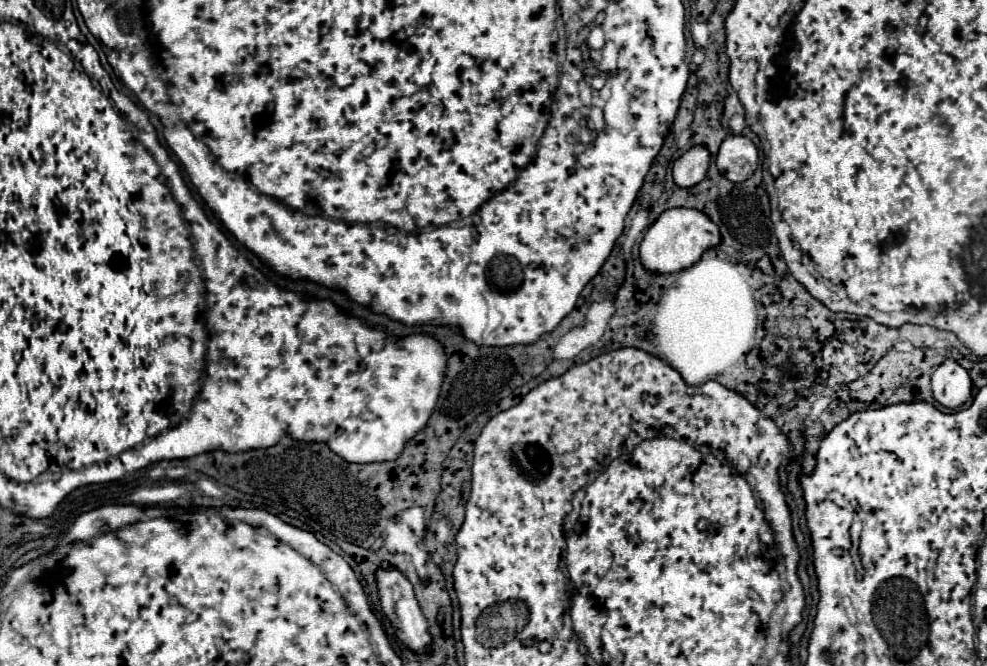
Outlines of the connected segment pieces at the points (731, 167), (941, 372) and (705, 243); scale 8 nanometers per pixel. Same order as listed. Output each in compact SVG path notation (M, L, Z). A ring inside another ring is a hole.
M729 135L717 153L717 169L733 183L749 179L759 165L759 151L745 135Z
M947 359L933 371L931 389L941 405L957 409L971 397L971 377L961 363Z
M679 207L679 209L669 209L659 215L659 219L645 233L639 255L641 255L641 263L649 271L677 273L685 267L691 267L693 263L697 263L697 259L701 259L701 255L707 249L717 247L717 243L721 243L719 227L705 213L701 213L697 209Z

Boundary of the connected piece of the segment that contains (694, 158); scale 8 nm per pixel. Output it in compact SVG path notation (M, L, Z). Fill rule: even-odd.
M693 145L673 163L673 179L679 187L693 187L707 175L711 153L705 145Z

